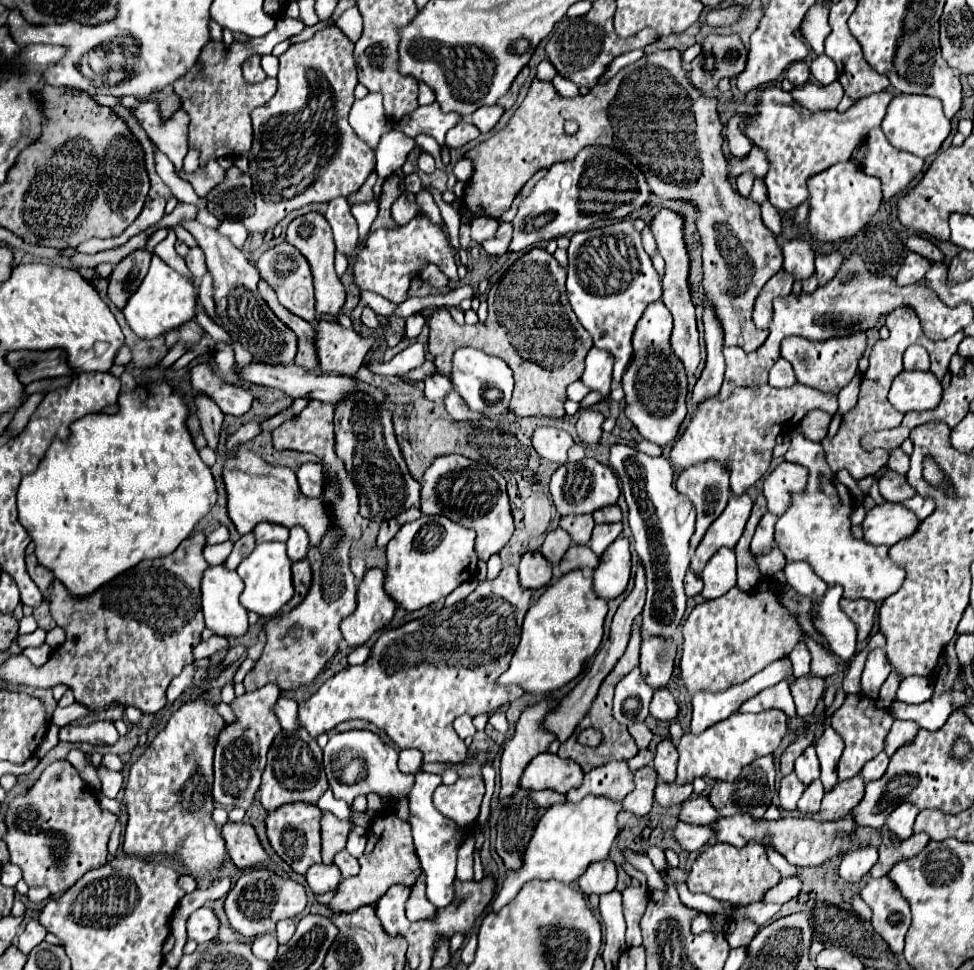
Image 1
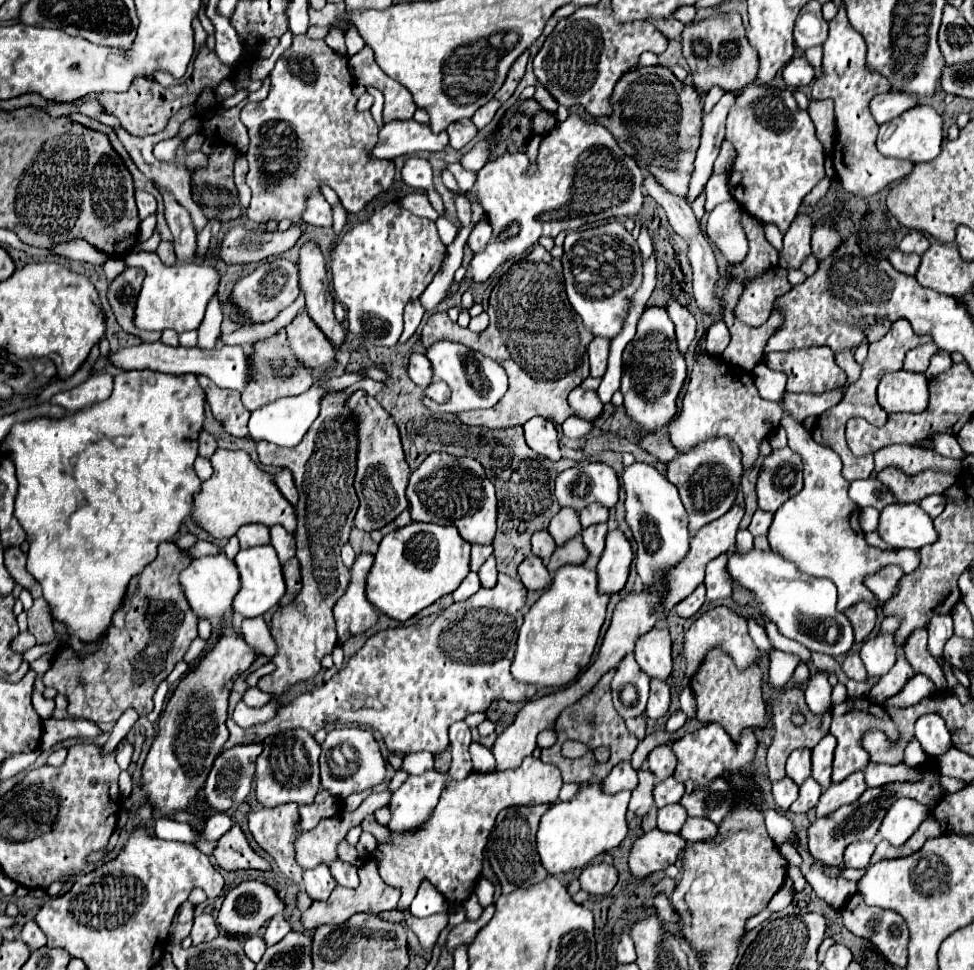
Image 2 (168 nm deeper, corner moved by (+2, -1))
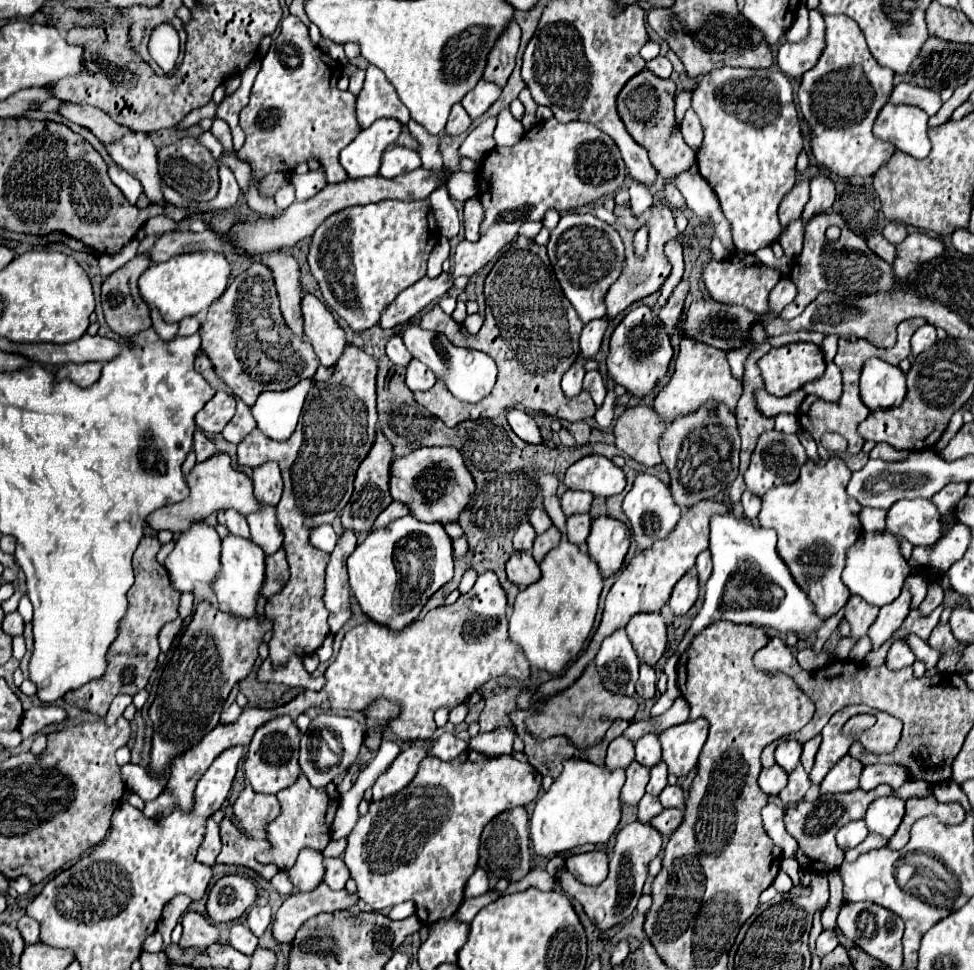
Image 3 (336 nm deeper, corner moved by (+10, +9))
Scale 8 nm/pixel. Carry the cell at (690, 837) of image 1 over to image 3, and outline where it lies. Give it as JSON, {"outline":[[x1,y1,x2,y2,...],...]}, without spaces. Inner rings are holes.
{"outline":[[631,822,625,828,621,828,617,834,617,842,609,862,609,876,601,884,585,886,579,880,575,880,571,872,563,872,561,878,557,878,557,884,561,886,563,892,579,900,585,914,599,930,609,930,633,914,647,878,647,864,659,854,661,844,663,844,661,834,651,824]]}

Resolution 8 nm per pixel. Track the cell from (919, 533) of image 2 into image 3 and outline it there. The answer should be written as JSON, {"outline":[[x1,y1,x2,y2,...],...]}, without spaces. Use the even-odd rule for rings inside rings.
{"outline":[[925,498,899,500,887,512,885,530,909,540,913,546,933,546,943,536,941,512]]}

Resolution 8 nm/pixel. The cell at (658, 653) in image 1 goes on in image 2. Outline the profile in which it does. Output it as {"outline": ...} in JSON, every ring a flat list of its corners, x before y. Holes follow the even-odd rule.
{"outline":[[655,626,637,640,635,658,649,678,667,680,673,670,671,638,665,626]]}

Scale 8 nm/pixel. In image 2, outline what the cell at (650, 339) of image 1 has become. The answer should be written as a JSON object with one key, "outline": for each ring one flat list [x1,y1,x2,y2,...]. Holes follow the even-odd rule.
{"outline":[[647,308,637,322,635,338,623,350,623,406,635,422,637,434,657,432,675,418,677,396,685,384,685,378,685,360,677,350,673,322,669,320,665,308]]}

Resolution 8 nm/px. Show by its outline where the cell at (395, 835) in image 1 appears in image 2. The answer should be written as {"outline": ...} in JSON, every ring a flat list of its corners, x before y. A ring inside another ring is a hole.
{"outline":[[367,858,361,866,359,866,359,878,361,884,357,888,343,888,343,886,335,886,335,890,331,892,331,896,323,902,313,902,311,908,307,912,303,912,303,924,305,930,315,930,321,924,343,924,347,922,353,914,357,912,371,912,371,914,381,914,387,910,393,910,401,898,399,890,393,890,393,886,387,886,383,882,383,878,379,878,379,862,375,862,375,858]]}

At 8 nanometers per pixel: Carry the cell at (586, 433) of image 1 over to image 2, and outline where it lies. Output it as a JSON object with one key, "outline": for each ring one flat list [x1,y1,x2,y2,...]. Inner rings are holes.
{"outline":[[575,388,569,394,569,406,577,412,581,420,587,420,587,422,593,422,603,412,603,404,599,402,597,392,583,390,583,388]]}

